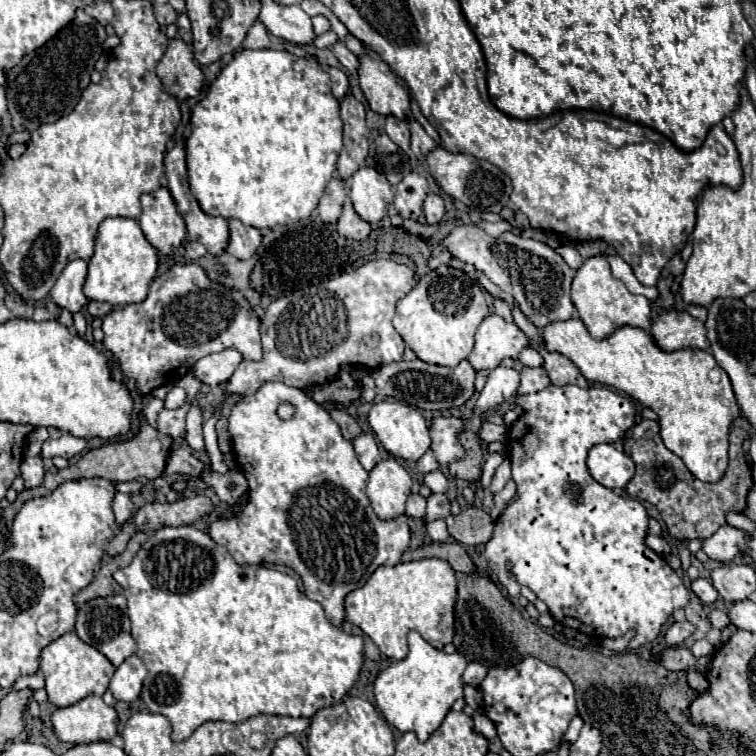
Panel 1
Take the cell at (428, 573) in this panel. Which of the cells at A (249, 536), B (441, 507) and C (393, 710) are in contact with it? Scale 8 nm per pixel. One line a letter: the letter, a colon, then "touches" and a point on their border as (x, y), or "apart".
A: touches (365, 583)
B: apart
C: touches (406, 645)

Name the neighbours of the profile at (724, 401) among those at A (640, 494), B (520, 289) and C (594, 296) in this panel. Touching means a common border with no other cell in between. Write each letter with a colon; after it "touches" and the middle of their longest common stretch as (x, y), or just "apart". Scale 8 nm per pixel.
A: touches (685, 464)
B: touches (556, 321)
C: touches (608, 335)

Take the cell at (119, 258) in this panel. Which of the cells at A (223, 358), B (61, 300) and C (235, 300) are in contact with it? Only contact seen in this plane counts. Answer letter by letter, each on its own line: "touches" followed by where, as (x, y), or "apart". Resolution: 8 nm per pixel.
A: apart
B: touches (84, 282)
C: touches (145, 296)

